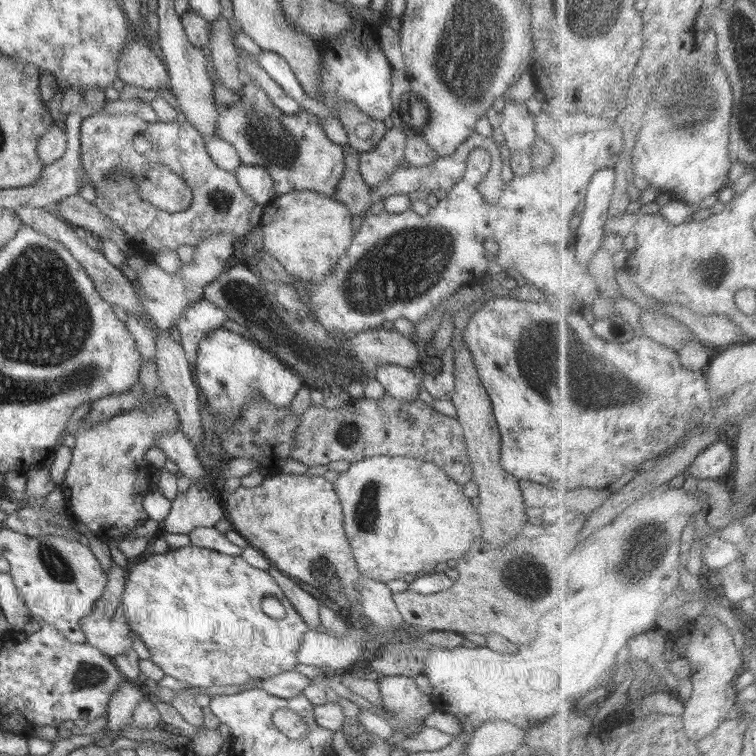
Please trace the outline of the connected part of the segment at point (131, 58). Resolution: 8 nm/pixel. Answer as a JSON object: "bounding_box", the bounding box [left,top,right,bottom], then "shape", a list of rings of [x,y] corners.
{"bounding_box":[117,36,171,90],"shape":[[[141,36],[137,41],[127,41],[122,47],[117,66],[118,84],[132,84],[144,90],[171,87],[164,60],[154,53]]]}

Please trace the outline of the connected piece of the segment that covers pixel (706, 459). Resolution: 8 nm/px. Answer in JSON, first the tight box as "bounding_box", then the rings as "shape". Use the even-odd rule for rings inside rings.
{"bounding_box":[688,440,737,480],"shape":[[[722,440],[707,448],[690,466],[688,477],[701,480],[718,480],[732,472],[736,465],[737,449]]]}

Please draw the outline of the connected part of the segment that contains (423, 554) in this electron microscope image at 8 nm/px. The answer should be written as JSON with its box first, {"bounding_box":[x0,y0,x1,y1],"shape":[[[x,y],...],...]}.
{"bounding_box":[334,456,482,583],"shape":[[[400,456],[364,458],[360,460],[360,462],[352,463],[352,466],[350,466],[347,472],[340,474],[338,480],[334,482],[334,489],[336,489],[336,493],[338,493],[338,500],[340,501],[344,516],[344,532],[346,538],[348,538],[348,542],[350,542],[350,546],[352,546],[352,554],[358,564],[358,570],[360,570],[360,573],[364,577],[381,583],[387,583],[397,578],[404,578],[406,574],[428,574],[428,572],[432,570],[432,568],[436,568],[436,565],[440,564],[440,562],[446,563],[448,560],[457,561],[470,550],[472,543],[482,535],[482,525],[480,525],[481,518],[476,508],[474,508],[474,504],[470,501],[471,498],[464,495],[461,484],[454,482],[452,478],[448,478],[446,472],[441,470],[434,462]]]}

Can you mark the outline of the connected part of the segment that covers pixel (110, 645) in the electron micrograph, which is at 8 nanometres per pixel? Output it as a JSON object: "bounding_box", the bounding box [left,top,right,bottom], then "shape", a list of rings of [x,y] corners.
{"bounding_box":[80,560,133,658],"shape":[[[112,560],[103,595],[95,603],[93,612],[82,618],[80,622],[80,627],[82,627],[84,635],[86,635],[86,643],[90,644],[90,646],[93,646],[102,652],[102,654],[105,654],[110,658],[114,658],[116,655],[128,653],[133,645],[133,638],[130,634],[130,625],[128,625],[128,621],[126,621],[123,601],[121,600],[121,596],[124,594],[127,571],[127,569],[121,568]]]}

